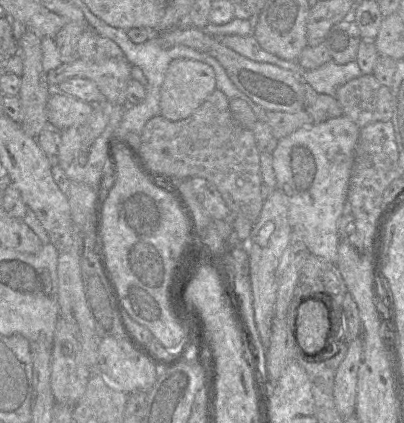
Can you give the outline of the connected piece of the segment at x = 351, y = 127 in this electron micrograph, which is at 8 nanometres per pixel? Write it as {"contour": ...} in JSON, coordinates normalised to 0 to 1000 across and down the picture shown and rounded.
{"contour":[[[859,274],[775,291],[688,333],[673,362],[683,449],[710,487],[723,544],[757,574],[767,598],[834,624],[837,520],[859,468],[891,303]]]}

